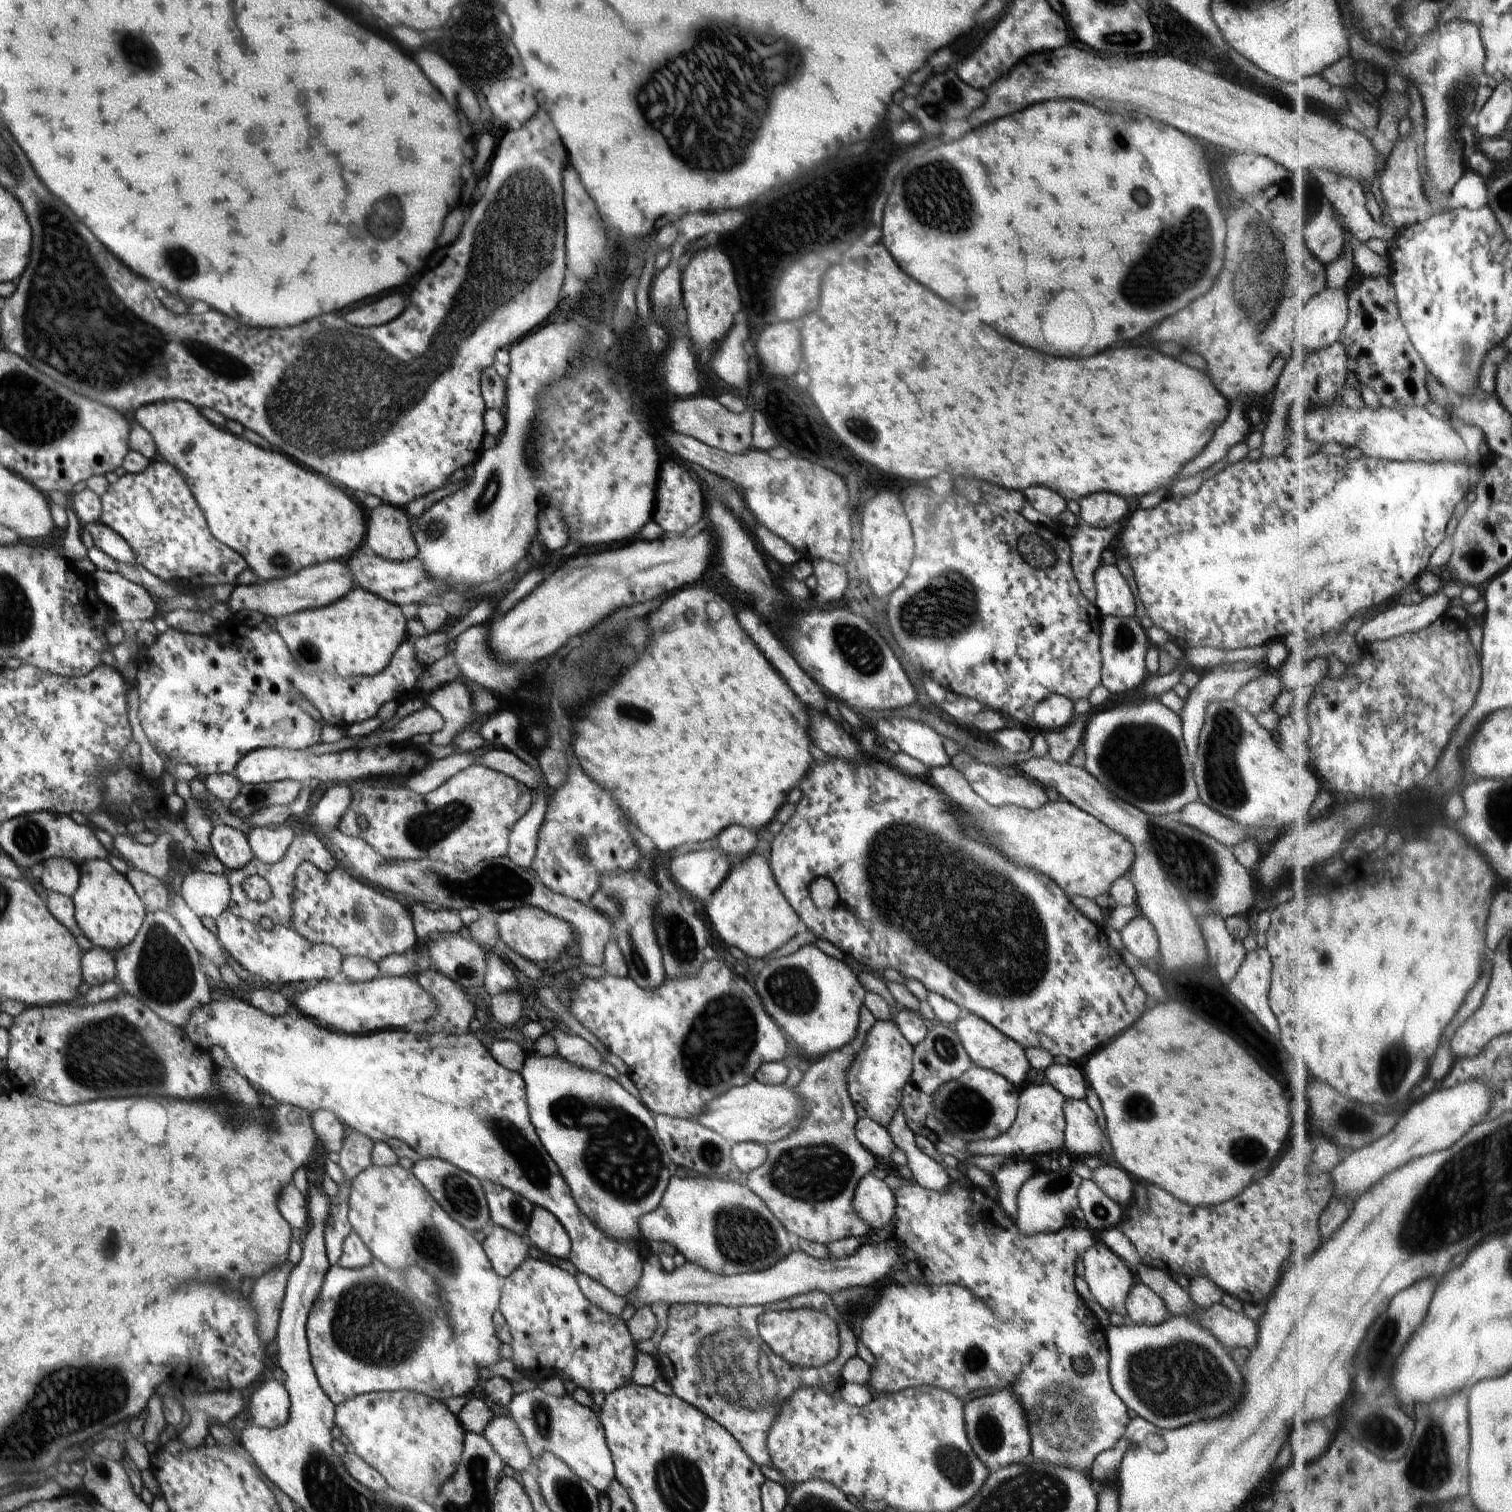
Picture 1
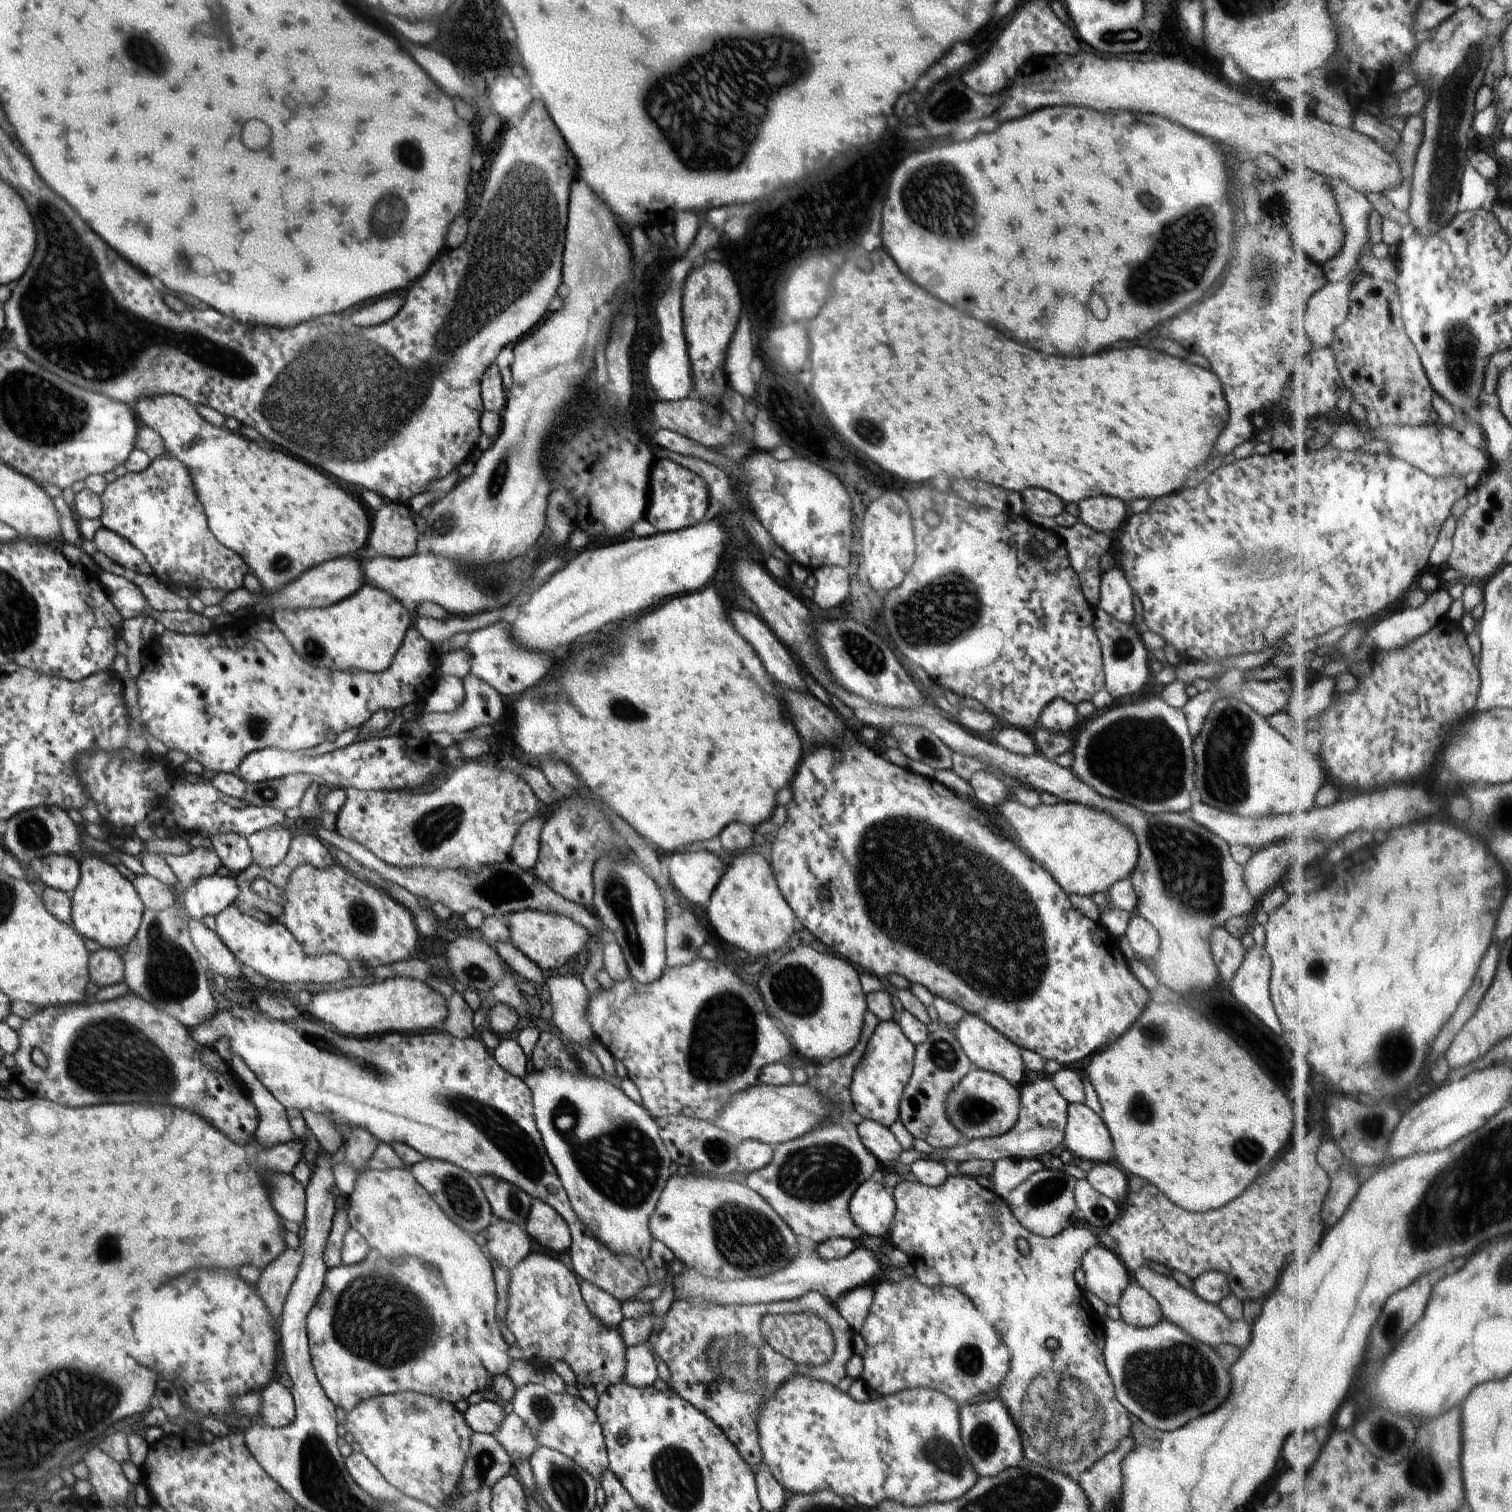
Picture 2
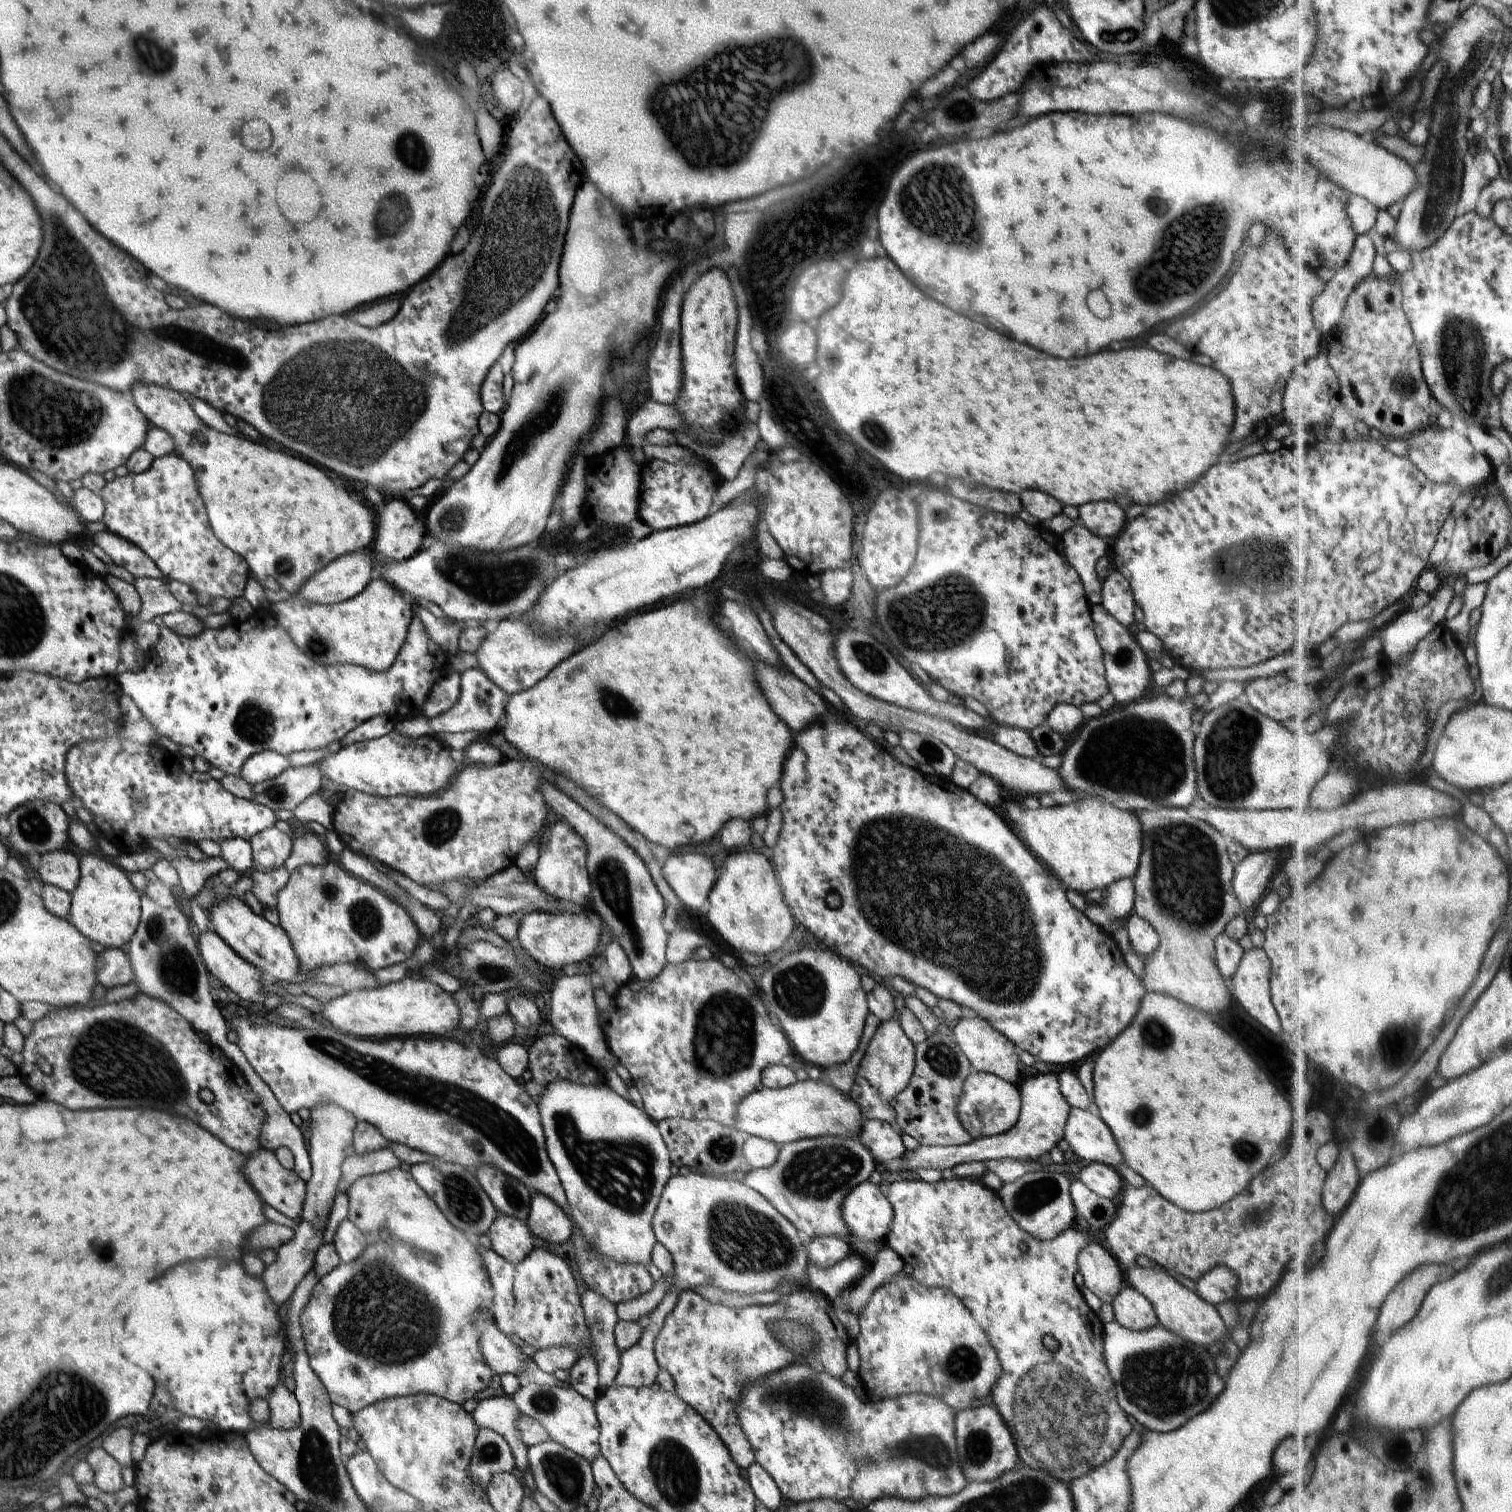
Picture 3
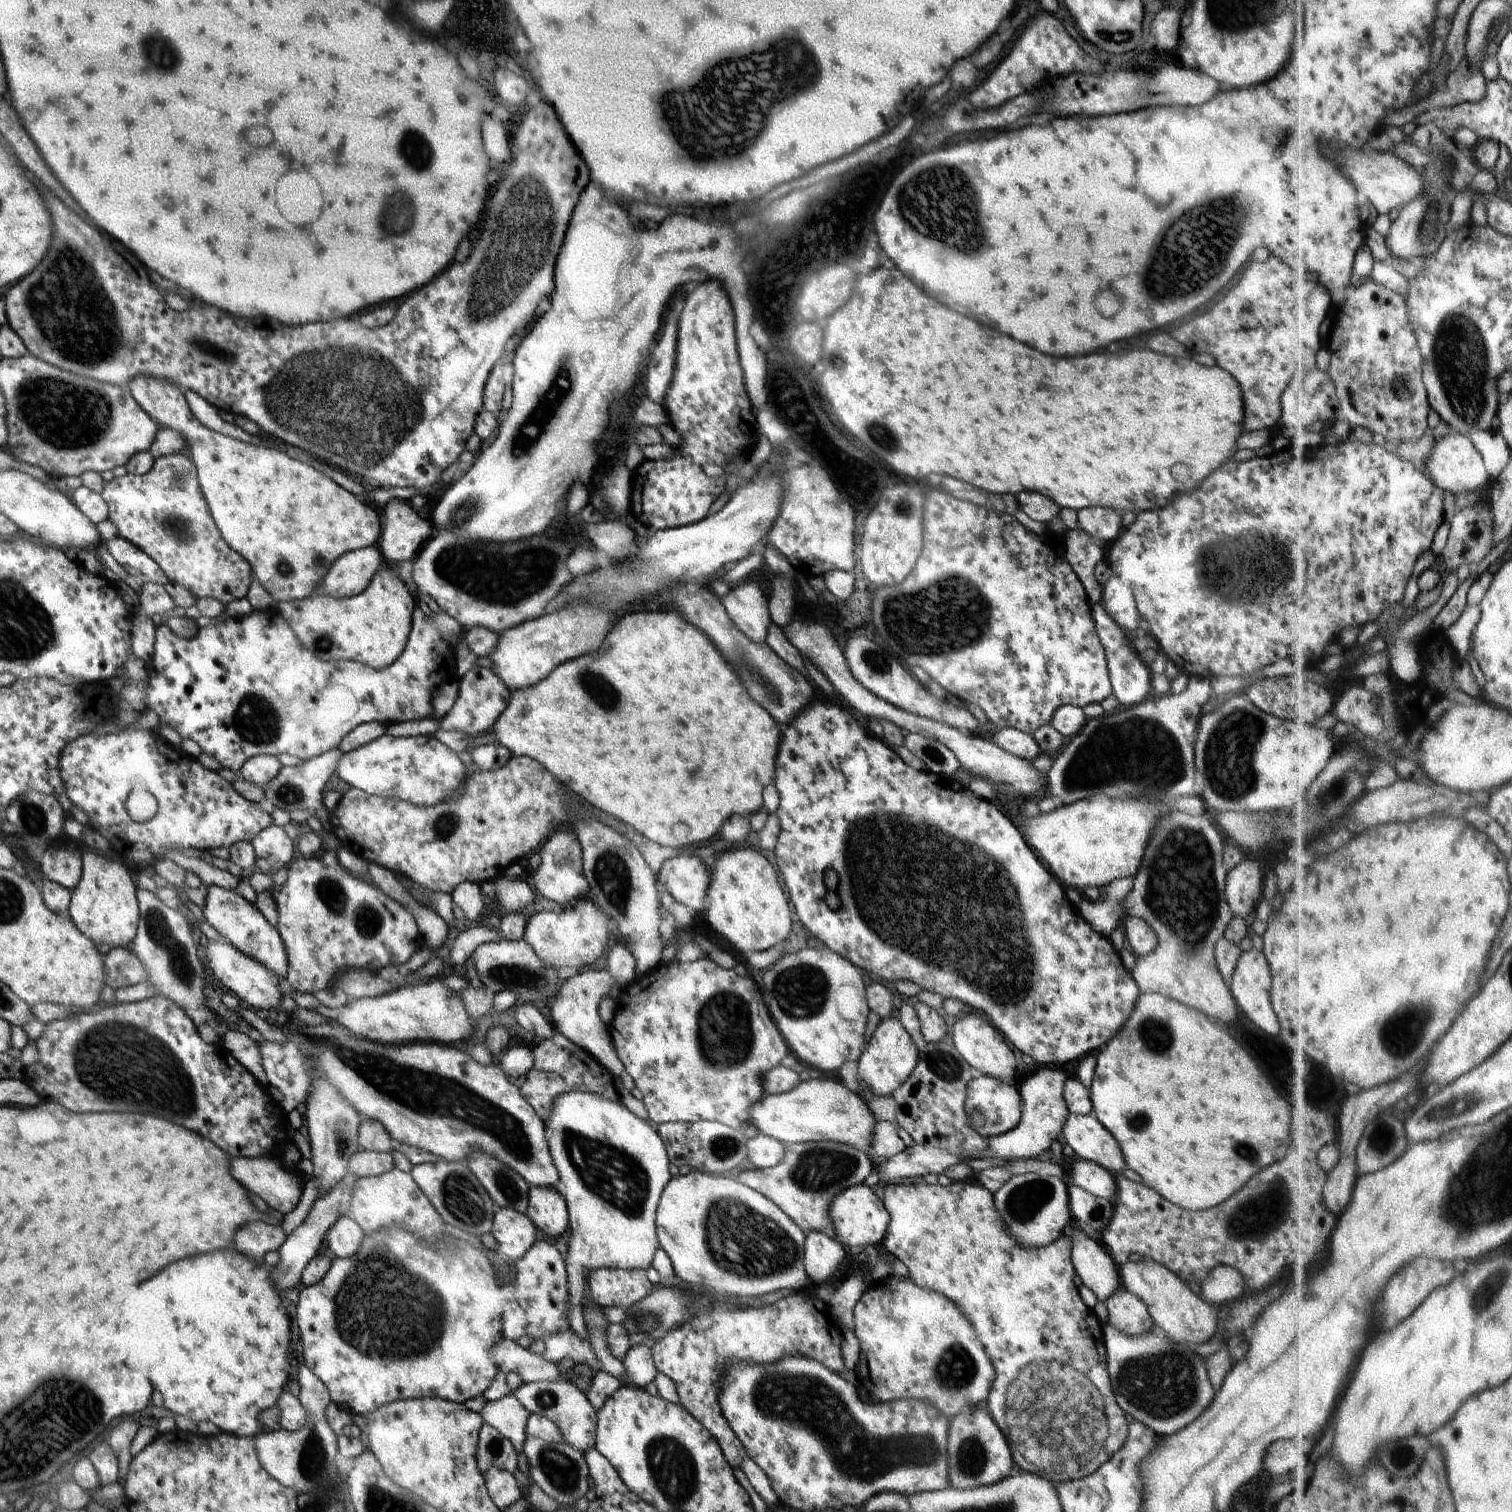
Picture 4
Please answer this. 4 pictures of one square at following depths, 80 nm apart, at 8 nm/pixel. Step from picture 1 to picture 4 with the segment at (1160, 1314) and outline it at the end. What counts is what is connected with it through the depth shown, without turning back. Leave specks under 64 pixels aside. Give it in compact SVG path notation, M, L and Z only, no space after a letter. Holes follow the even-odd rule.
M1122 1286L1104 1301L1104 1306L1108 1311L1108 1325L1120 1334L1137 1337L1155 1330L1154 1321L1144 1303Z

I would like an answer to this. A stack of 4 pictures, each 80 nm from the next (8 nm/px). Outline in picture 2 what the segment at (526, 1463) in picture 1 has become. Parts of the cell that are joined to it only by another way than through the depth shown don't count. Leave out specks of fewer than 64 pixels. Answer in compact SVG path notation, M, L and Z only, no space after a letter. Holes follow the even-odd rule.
M514 1412L505 1414L500 1428L496 1428L491 1433L500 1442L500 1446L506 1450L512 1464L522 1459L530 1462L530 1456L537 1450L536 1438Z

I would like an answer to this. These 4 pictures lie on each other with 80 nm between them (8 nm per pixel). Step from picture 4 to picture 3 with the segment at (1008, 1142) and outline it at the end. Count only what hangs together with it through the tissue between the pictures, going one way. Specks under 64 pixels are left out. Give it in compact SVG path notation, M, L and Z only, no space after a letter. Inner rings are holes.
M1058 1072L1038 1073L1033 1077L1028 1077L1019 1085L1021 1094L1021 1114L1019 1121L1007 1132L1001 1135L992 1135L991 1137L980 1137L974 1139L971 1143L965 1145L952 1145L949 1147L938 1147L936 1145L920 1145L914 1150L907 1150L900 1157L902 1166L910 1172L918 1169L934 1169L942 1172L946 1168L954 1168L956 1164L963 1162L981 1162L992 1161L998 1159L1014 1159L1019 1161L1036 1161L1044 1154L1050 1152L1054 1146L1063 1145L1064 1142L1064 1127L1071 1109L1071 1106L1062 1096L1059 1087Z

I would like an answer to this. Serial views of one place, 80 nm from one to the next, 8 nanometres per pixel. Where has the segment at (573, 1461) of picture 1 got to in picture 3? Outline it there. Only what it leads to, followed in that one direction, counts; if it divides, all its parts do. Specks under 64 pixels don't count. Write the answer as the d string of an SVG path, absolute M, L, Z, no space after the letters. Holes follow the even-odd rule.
M530 1383L516 1391L513 1401L522 1415L528 1415L541 1422L542 1426L549 1432L550 1440L576 1451L576 1454L584 1457L590 1464L601 1455L599 1422L594 1403L578 1394L572 1387L548 1387L538 1383Z

